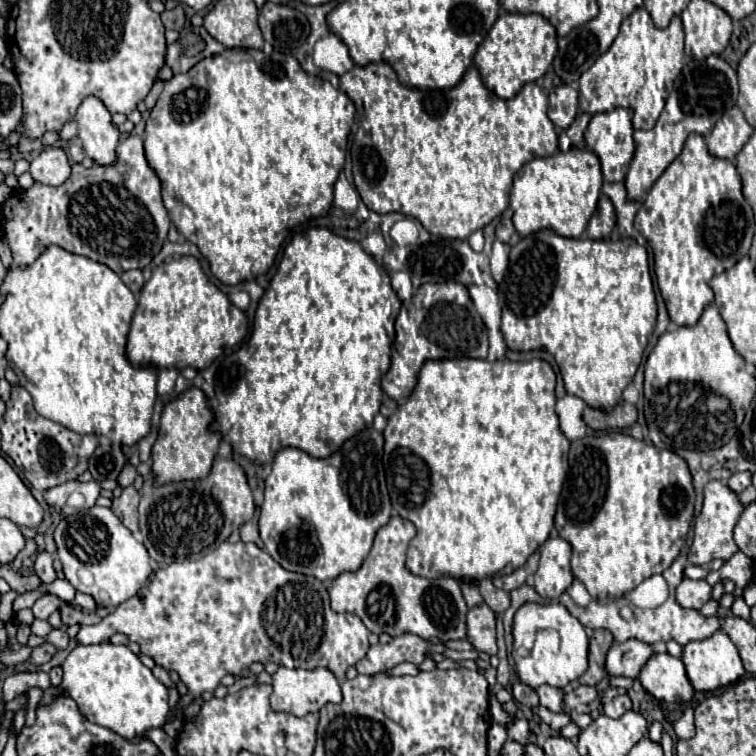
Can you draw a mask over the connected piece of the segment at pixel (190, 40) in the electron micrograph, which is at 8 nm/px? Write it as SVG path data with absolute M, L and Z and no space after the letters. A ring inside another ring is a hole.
M185 26L179 34L176 43L167 46L165 62L171 66L174 75L187 72L189 68L195 66L197 60L213 56L221 52L225 46L219 44L215 38L209 36L209 32L193 26Z

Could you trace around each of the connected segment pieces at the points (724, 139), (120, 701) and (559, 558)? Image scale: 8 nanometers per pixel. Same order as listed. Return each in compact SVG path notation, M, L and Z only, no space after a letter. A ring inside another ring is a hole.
M733 106L715 124L713 132L705 138L705 144L711 156L735 160L737 152L741 152L741 148L747 144L751 134L753 134L753 128L747 124L743 112L737 106Z
M103 642L97 646L77 646L63 662L63 682L59 692L71 696L79 712L123 738L135 738L151 728L161 728L169 718L167 688L127 646Z
M551 538L541 546L541 560L535 572L533 588L541 598L559 598L573 582L569 568L571 546L563 538Z

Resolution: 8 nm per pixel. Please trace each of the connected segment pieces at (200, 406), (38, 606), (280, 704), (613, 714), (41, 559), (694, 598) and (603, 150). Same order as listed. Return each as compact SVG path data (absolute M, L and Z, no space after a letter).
M189 388L177 400L165 404L161 414L161 426L159 426L159 438L153 444L151 452L151 474L153 474L153 486L163 486L171 482L181 480L201 480L211 472L211 464L215 458L215 452L219 448L221 436L217 432L209 432L209 424L213 422L213 412L207 408L207 398L199 388Z
M47 594L47 596L39 598L39 600L33 604L33 616L35 616L35 618L39 618L39 620L47 620L47 618L49 618L49 614L51 614L51 612L55 612L55 610L59 610L59 606L61 606L61 604L65 604L65 602L63 602L63 600L59 600L57 596Z
M279 666L279 670L271 678L273 678L271 708L275 712L289 712L293 716L305 716L309 712L317 714L323 704L327 704L327 702L339 704L339 700L341 700L341 686L327 668L315 668L315 670L295 668L295 670L289 670L285 666Z
M623 694L623 696L615 696L611 702L605 704L605 714L609 718L621 718L629 708L631 708L631 698Z
M39 552L35 558L35 572L43 584L49 584L55 580L55 570L53 570L53 558L47 552Z
M685 578L677 588L677 600L685 608L701 608L707 600L711 600L711 586L707 580L689 580Z
M615 108L611 112L595 114L585 130L585 144L589 150L593 150L601 162L601 172L607 182L621 182L629 170L631 156L635 152L633 142L633 126L631 126L631 110L629 108Z

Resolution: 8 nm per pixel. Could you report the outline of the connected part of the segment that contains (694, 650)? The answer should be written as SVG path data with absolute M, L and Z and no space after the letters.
M715 632L713 636L705 638L705 640L697 640L697 642L689 642L685 648L683 648L683 664L685 664L685 670L687 670L687 676L693 684L693 688L697 692L713 692L717 688L723 688L723 686L729 686L733 682L737 682L745 670L743 670L743 664L741 664L741 658L739 658L739 652L735 648L735 644L731 642L731 638L725 634L725 632Z

